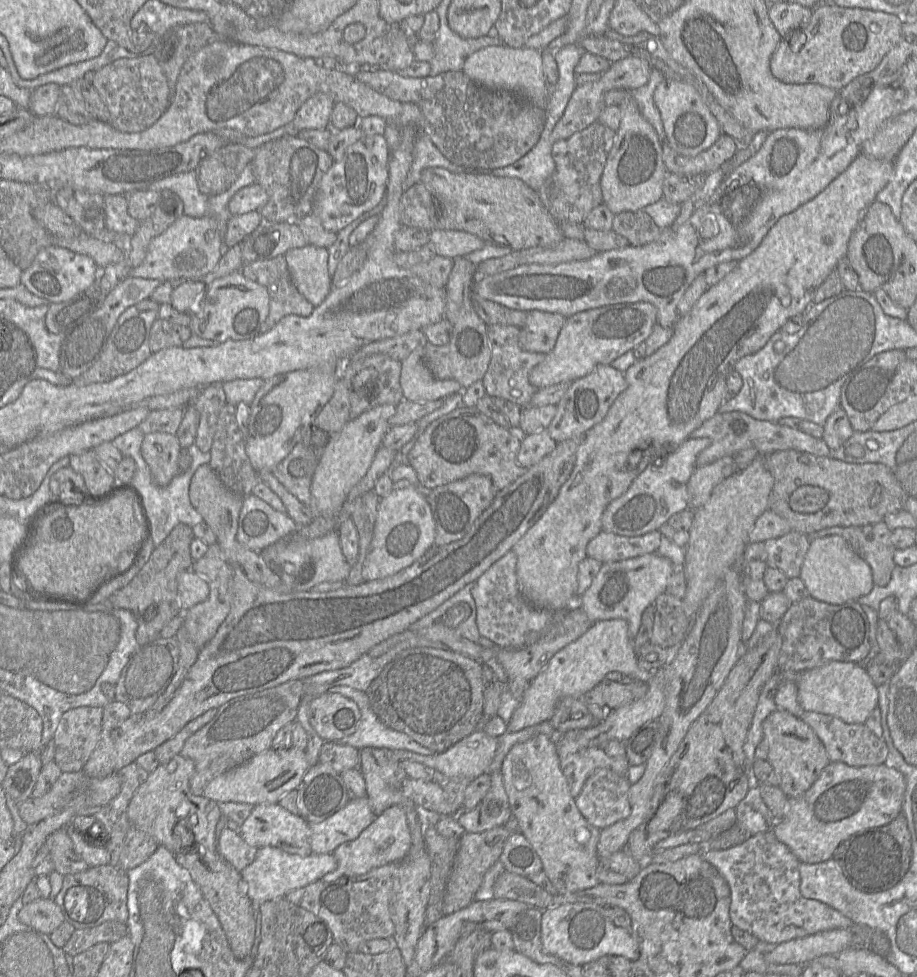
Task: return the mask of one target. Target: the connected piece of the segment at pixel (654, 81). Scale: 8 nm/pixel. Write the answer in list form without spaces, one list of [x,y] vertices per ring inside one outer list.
[[[652,68],[648,82],[631,91],[642,116],[653,126],[661,146],[665,141],[665,131],[660,112],[654,103],[654,91],[659,83],[665,80],[664,75],[657,69]]]

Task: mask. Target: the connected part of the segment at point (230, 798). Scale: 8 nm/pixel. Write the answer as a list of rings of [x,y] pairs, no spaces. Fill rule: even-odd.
[[[294,746],[270,748],[214,778],[206,786],[203,795],[216,802],[240,802],[254,806],[261,803],[278,803],[284,794],[297,790],[309,767],[304,750]]]

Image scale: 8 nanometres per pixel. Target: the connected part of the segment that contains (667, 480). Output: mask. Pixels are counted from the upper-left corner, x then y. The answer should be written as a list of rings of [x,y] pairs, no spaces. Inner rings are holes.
[[[688,438],[665,458],[653,459],[627,491],[608,504],[602,515],[602,530],[620,536],[641,536],[658,530],[672,515],[689,509],[687,482],[696,469],[697,456],[710,443],[709,438]]]

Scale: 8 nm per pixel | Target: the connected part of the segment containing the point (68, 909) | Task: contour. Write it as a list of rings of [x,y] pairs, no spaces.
[[[110,864],[89,867],[84,871],[65,875],[63,886],[54,901],[61,908],[65,921],[76,929],[95,927],[107,921],[127,923],[128,888],[127,871]]]

